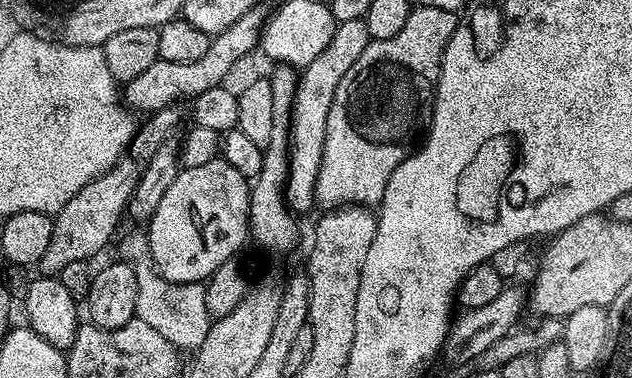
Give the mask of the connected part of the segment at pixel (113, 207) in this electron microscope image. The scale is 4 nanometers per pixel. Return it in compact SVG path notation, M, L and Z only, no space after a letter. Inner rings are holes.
M170 106L162 108L159 112L152 112L142 121L137 135L129 149L130 154L125 154L104 174L98 176L93 182L81 186L59 212L54 213L51 225L53 238L49 238L49 250L45 250L45 258L41 258L37 265L38 271L43 274L58 274L73 262L82 260L90 261L111 239L119 228L119 219L124 219L127 204L135 192L141 171L140 161L146 162L151 155L161 146L161 142L176 131L179 122L179 108ZM131 155L140 156L140 161L135 161Z

